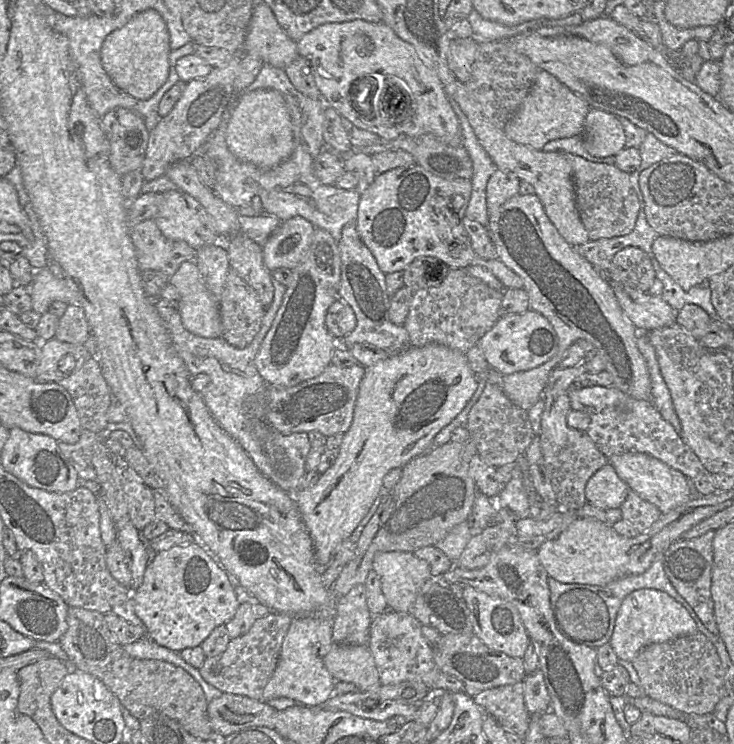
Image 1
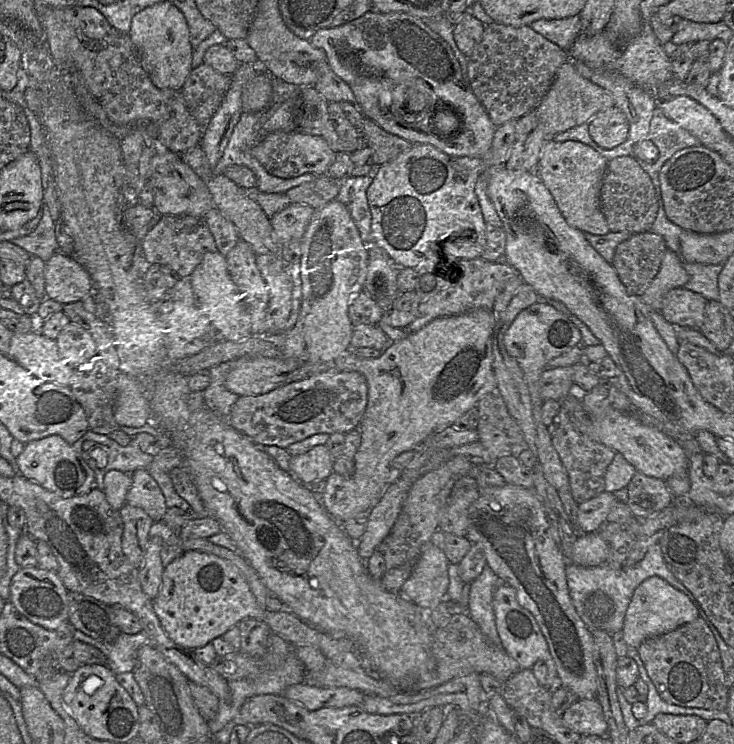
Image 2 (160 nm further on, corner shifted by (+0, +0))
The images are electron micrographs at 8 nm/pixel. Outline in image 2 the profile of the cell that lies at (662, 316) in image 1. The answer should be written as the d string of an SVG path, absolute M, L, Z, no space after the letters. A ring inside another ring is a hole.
M685 288L670 290L663 300L660 313L675 327L699 328L704 319L707 300Z

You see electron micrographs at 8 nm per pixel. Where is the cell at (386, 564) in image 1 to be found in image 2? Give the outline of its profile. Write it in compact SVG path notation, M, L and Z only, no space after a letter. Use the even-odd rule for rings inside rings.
M431 544L422 550L400 594L426 611L446 599L449 561L444 552Z

